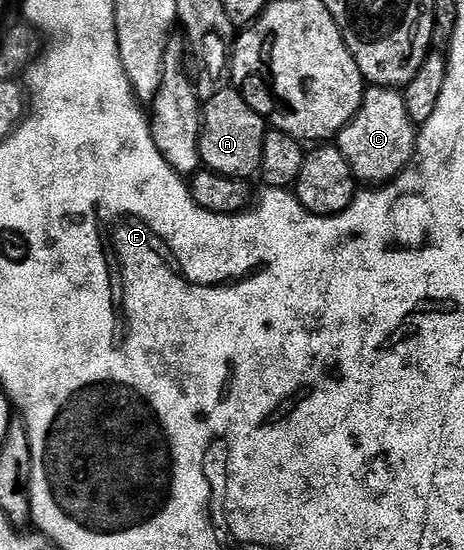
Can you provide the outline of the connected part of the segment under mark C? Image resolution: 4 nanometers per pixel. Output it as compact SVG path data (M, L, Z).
M366 87L361 101L361 109L354 114L349 125L335 138L335 146L341 152L350 171L353 172L354 181L365 183L365 186L384 186L397 179L410 160L417 147L417 132L409 112L405 109L407 100L398 89Z

